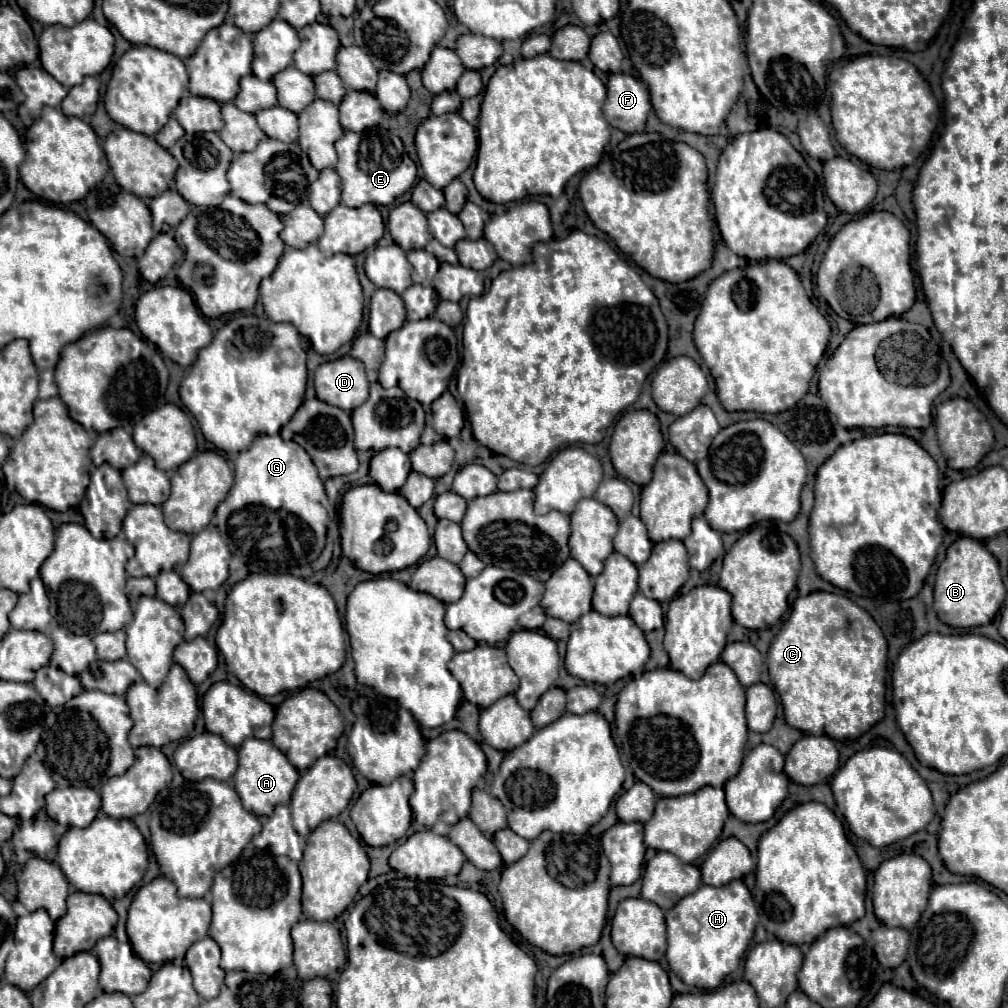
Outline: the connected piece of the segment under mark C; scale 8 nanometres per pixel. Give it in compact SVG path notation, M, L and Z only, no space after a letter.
M811 592L805 598L797 598L791 610L789 620L783 624L781 632L777 634L777 638L771 642L769 648L769 656L767 656L767 666L769 666L769 676L781 696L781 704L785 710L785 722L801 732L809 732L815 736L829 736L833 740L853 740L859 738L861 734L865 734L873 724L877 724L883 718L883 710L885 710L885 674L887 674L887 640L883 636L883 630L877 626L877 622L863 612L859 606L853 604L853 600L849 600L847 596L839 596L839 594L831 594L831 592Z

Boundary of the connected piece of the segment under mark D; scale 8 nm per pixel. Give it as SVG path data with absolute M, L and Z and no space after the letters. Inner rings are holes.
M343 356L325 362L315 372L317 398L343 410L355 410L369 396L369 380L365 364Z

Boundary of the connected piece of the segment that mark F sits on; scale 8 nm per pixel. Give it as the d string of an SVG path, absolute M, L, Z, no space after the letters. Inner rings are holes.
M623 72L609 76L603 114L613 128L623 130L625 134L643 132L649 112L651 98L643 80Z

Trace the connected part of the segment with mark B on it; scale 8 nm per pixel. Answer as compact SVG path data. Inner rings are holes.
M963 536L947 548L947 556L937 568L935 580L935 612L941 622L955 628L973 628L989 624L1005 600L1005 584L1001 580L999 562L983 542Z

